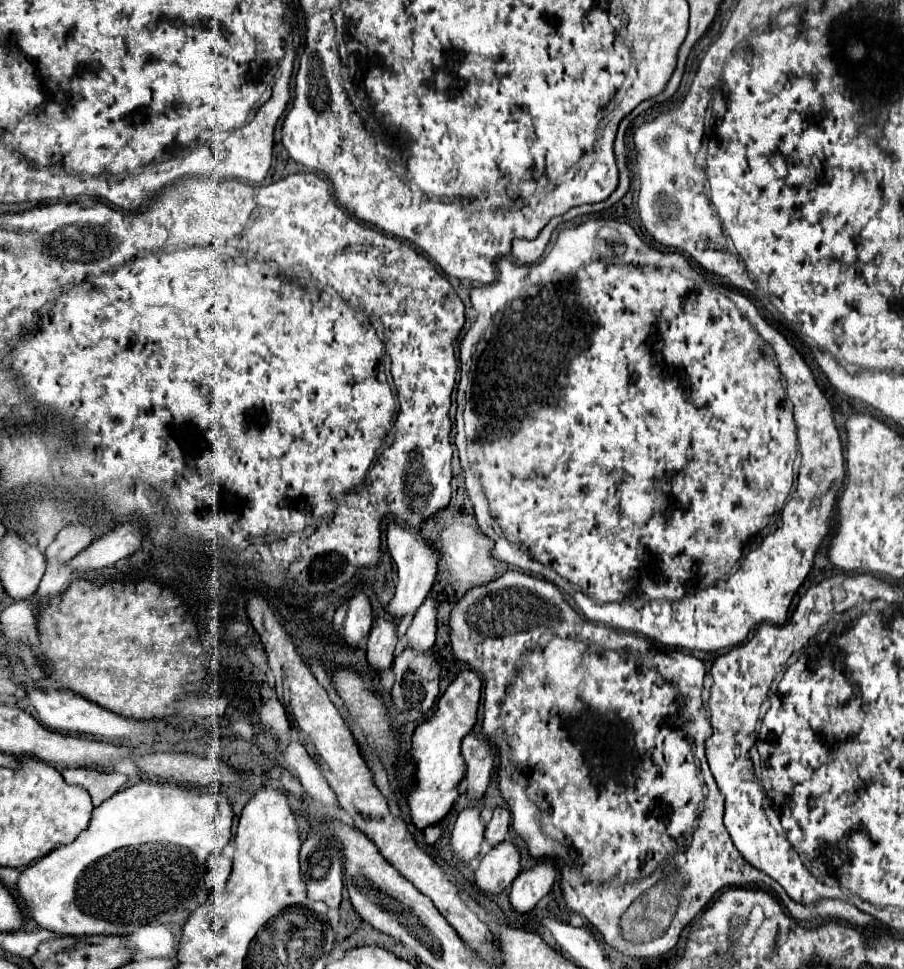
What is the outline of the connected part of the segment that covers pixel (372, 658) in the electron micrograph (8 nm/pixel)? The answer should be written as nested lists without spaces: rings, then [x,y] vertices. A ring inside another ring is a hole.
[[[377,618],[369,632],[367,662],[375,670],[383,672],[393,662],[395,646],[397,646],[397,624],[387,618]]]

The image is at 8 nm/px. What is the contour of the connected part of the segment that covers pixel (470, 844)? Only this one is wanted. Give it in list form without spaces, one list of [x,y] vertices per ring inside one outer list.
[[[467,806],[457,816],[457,822],[451,834],[451,848],[461,860],[471,862],[475,854],[479,854],[481,850],[483,834],[485,834],[485,820],[481,816],[481,808]]]

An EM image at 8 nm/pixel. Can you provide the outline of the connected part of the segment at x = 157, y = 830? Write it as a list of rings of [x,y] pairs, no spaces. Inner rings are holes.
[[[139,782],[133,784],[117,794],[113,794],[109,800],[105,800],[101,806],[97,806],[93,810],[93,820],[89,824],[89,828],[85,832],[81,832],[77,836],[77,840],[69,846],[59,846],[57,850],[49,852],[45,858],[29,864],[29,868],[25,868],[19,874],[17,880],[17,892],[19,898],[23,902],[23,906],[27,908],[27,914],[33,918],[33,922],[39,928],[51,930],[55,934],[65,934],[65,936],[91,936],[91,934],[133,934],[137,928],[151,924],[151,922],[181,922],[185,920],[197,906],[203,904],[203,900],[207,898],[207,890],[205,890],[205,862],[209,854],[215,852],[223,852],[223,848],[231,842],[231,826],[233,826],[233,808],[231,802],[225,794],[217,792],[203,792],[203,790],[195,790],[195,788],[179,788],[179,786],[169,786],[169,784],[153,784],[153,782]]]

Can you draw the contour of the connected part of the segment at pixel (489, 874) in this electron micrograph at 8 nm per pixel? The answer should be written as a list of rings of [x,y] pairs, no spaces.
[[[503,840],[483,856],[479,868],[475,870],[475,884],[483,892],[503,892],[521,870],[519,860],[519,848],[511,840]]]

